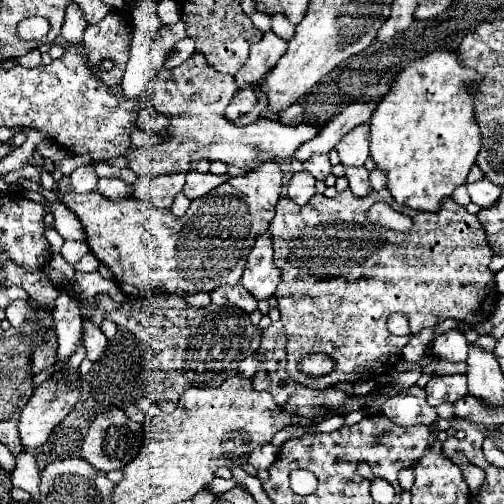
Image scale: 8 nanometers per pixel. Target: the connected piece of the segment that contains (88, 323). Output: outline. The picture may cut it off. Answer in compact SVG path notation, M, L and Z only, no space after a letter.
M92 319L82 321L82 335L84 335L84 349L86 349L86 359L96 361L100 353L106 349L106 335L102 333L100 327L92 323Z

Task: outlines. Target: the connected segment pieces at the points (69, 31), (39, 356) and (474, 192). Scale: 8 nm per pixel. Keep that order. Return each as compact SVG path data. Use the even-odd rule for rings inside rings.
M76 3L68 5L68 9L66 9L66 19L64 19L64 25L62 25L62 37L64 37L68 43L76 45L76 43L82 41L82 35L84 35L84 29L86 29L86 27L88 27L88 23L86 23L86 19L84 19L82 9L80 9Z
M48 331L44 337L44 343L38 345L34 351L34 361L32 361L34 373L40 373L48 365L56 363L56 349L58 349L58 335L56 331Z
M482 177L480 181L474 181L474 183L464 183L464 187L468 189L472 203L480 207L492 207L500 197L500 187L494 185L488 177Z

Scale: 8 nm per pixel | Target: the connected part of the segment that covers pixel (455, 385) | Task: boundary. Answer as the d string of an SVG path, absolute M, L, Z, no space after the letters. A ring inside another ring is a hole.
M442 375L442 377L432 377L426 385L426 397L432 407L438 407L444 401L456 403L468 393L466 377L464 375Z

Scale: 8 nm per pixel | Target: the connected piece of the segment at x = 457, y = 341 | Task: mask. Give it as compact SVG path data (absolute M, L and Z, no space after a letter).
M450 329L442 335L438 335L432 343L432 353L438 359L446 361L466 361L468 357L468 341L458 329Z

